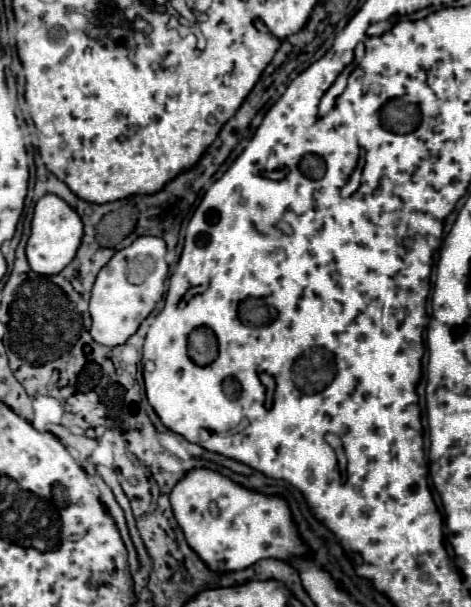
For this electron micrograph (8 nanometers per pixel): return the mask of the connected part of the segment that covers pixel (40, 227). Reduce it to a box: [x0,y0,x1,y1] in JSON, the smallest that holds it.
[26,194,82,274]

